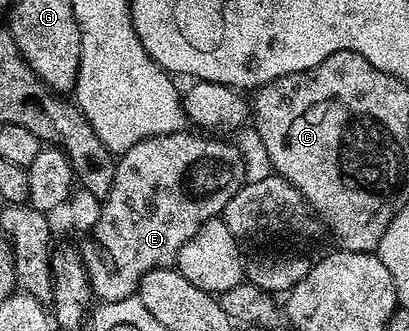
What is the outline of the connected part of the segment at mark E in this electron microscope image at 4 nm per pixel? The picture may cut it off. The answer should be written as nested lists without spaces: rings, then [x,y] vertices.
[[[172,131],[165,135],[148,137],[141,143],[129,147],[115,162],[113,191],[103,201],[101,219],[91,230],[87,241],[81,245],[83,262],[89,275],[92,294],[100,302],[120,301],[136,296],[139,281],[151,269],[170,269],[177,255],[197,231],[209,220],[218,218],[225,203],[247,181],[247,164],[236,144],[210,141],[210,136]]]

